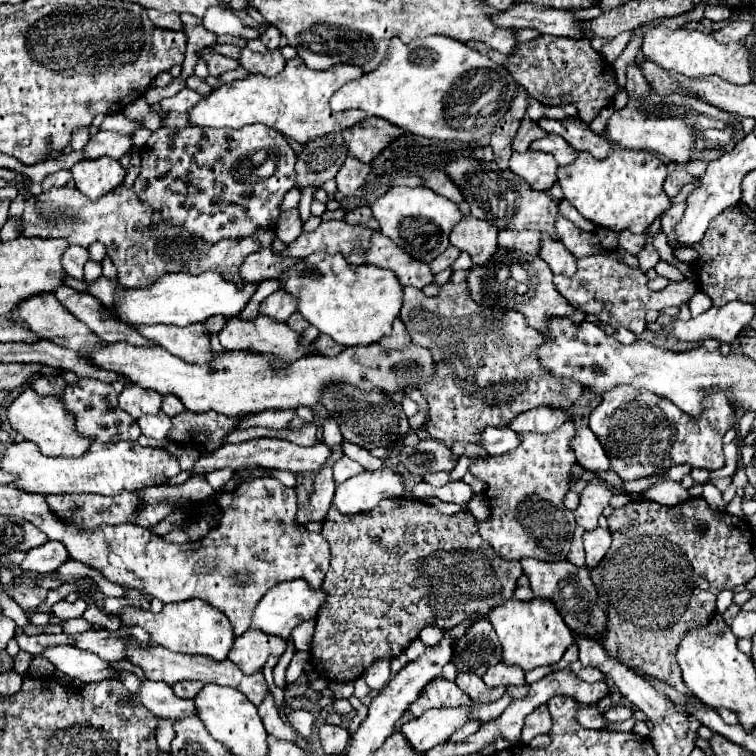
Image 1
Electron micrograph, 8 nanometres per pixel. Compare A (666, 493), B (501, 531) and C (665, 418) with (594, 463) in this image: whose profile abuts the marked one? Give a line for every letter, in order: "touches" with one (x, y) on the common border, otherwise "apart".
A: apart
B: touches (572, 447)
C: touches (601, 444)

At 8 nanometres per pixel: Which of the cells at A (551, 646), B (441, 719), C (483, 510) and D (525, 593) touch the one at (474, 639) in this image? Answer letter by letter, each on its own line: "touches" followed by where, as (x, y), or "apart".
A: touches (497, 637)
B: apart
C: apart
D: apart

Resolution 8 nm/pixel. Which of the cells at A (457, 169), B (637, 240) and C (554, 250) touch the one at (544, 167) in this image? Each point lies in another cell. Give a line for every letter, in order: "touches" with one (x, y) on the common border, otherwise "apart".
A: touches (526, 181)
B: apart
C: apart

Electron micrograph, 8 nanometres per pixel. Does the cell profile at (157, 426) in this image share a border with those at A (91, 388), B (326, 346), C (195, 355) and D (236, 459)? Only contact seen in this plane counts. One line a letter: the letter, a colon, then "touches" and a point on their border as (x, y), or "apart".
A: touches (139, 427)
B: apart
C: apart
D: apart

